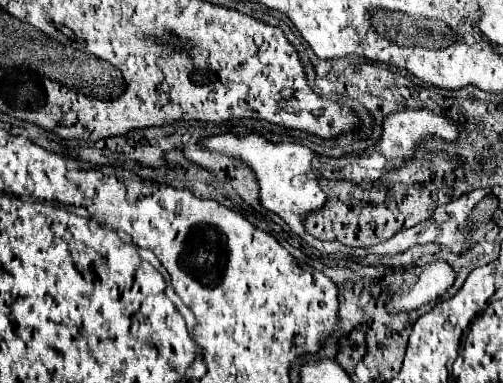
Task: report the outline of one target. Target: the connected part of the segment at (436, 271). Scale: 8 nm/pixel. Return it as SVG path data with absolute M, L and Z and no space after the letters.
M443 260L415 266L413 272L405 274L399 290L391 296L387 308L391 310L391 314L397 314L399 310L417 310L419 306L443 296L453 282L455 270Z

